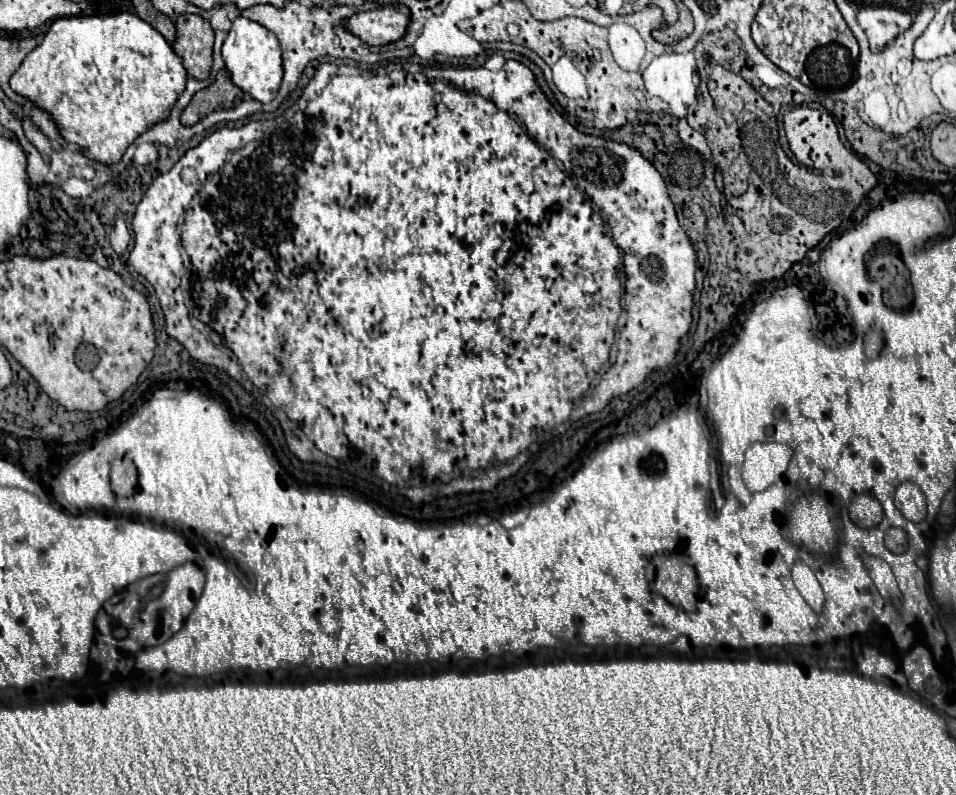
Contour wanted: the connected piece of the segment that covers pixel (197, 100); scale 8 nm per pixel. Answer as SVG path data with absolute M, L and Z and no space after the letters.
M222 68L212 86L194 94L192 102L182 112L182 124L194 126L198 120L208 116L210 112L232 108L232 106L240 104L242 96L244 96L244 92L232 82L230 72L226 68Z

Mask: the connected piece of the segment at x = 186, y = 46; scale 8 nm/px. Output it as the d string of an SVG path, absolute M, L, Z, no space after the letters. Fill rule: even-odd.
M182 14L176 20L176 42L174 52L184 60L184 68L196 80L206 80L212 68L212 46L214 30L210 22L198 14Z

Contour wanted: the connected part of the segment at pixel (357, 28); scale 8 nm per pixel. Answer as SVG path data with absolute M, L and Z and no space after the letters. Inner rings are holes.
M388 4L370 12L350 16L344 26L368 46L384 46L398 42L408 28L408 8L402 4Z

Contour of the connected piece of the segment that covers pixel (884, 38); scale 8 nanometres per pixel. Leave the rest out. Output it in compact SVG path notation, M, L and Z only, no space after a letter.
M868 6L858 12L858 22L868 36L870 50L880 52L888 42L898 34L906 32L912 26L912 18L896 8Z

